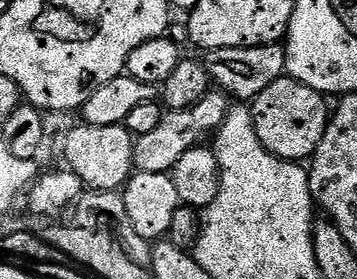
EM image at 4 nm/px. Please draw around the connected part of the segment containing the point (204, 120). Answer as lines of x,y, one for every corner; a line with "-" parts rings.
209,92
198,104
189,106
187,110
173,110
165,113
162,124
151,132
139,135
134,142
134,166
141,174
158,172
168,174
173,171
178,160
187,150
199,147
204,137
215,135
220,125
226,120
230,109
229,95
223,92

